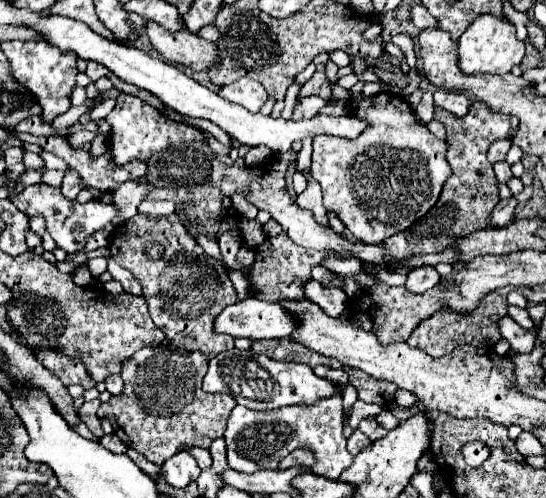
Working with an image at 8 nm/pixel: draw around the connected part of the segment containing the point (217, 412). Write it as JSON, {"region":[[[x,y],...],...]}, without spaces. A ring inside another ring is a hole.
{"region":[[[162,342],[158,346],[146,346],[122,364],[124,390],[120,396],[112,396],[98,410],[100,418],[110,420],[114,434],[128,446],[146,456],[152,464],[160,466],[164,460],[172,458],[188,446],[208,448],[214,438],[220,438],[226,430],[226,420],[236,406],[236,402],[226,394],[206,394],[202,390],[202,378],[208,372],[208,358],[200,352],[188,352],[184,348]]]}

